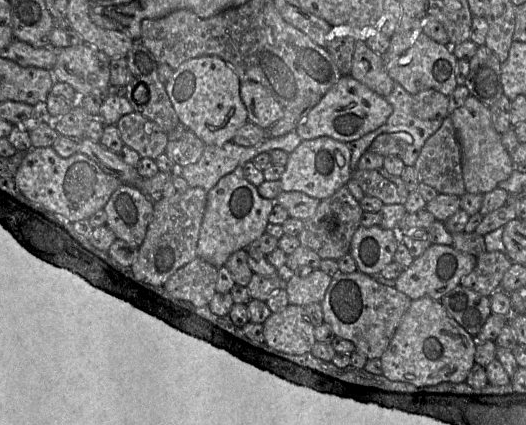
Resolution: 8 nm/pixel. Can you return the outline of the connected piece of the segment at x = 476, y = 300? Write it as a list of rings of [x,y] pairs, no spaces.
[[[461,285],[444,295],[440,302],[448,315],[473,337],[477,336],[492,314],[490,297]]]

